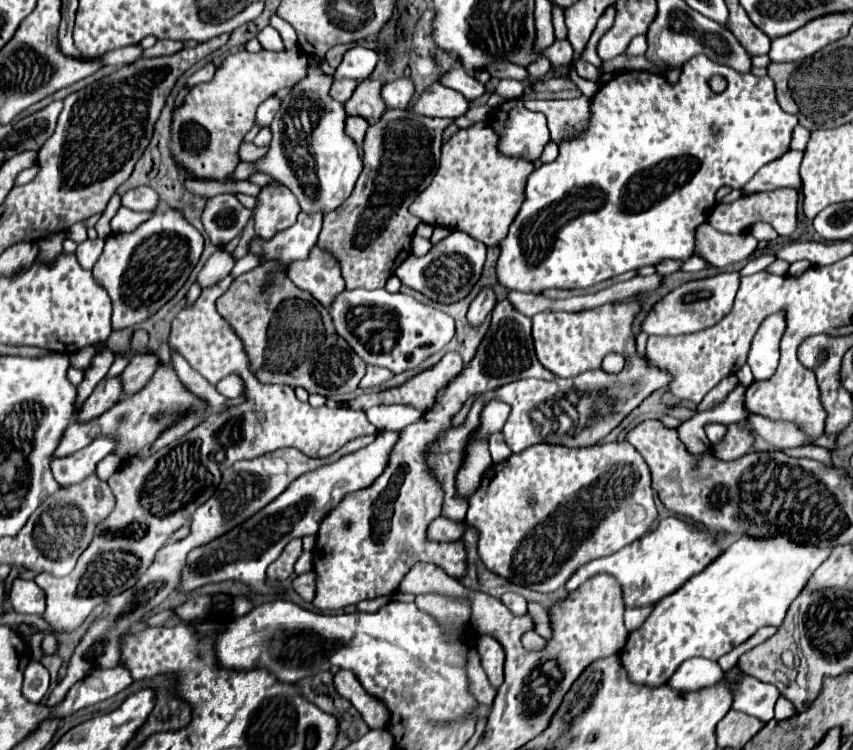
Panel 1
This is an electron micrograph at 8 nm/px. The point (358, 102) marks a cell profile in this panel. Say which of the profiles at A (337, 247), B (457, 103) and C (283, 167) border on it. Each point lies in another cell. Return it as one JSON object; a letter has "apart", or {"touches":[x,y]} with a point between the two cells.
{"A":{"touches":[379,117]},"B":"apart","C":{"touches":[344,110]}}

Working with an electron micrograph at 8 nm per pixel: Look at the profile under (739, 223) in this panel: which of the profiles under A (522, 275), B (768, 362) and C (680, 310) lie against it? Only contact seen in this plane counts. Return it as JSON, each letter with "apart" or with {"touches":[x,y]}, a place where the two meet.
{"A":{"touches":[710,212]},"B":"apart","C":"apart"}

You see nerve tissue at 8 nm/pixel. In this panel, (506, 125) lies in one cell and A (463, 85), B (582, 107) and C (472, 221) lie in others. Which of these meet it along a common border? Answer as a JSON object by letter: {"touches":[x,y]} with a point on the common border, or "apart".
{"A":"apart","B":{"touches":[542,113]},"C":{"touches":[501,151]}}

